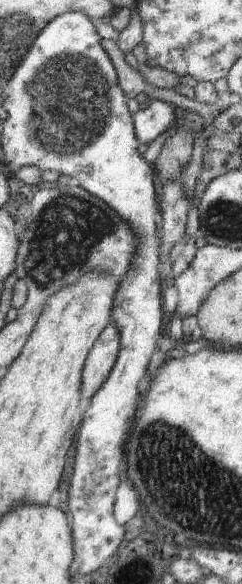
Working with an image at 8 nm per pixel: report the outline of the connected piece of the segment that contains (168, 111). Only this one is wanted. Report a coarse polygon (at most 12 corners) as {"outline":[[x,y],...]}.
{"outline":[[153,101],[133,118],[142,144],[175,126],[175,107]]}

